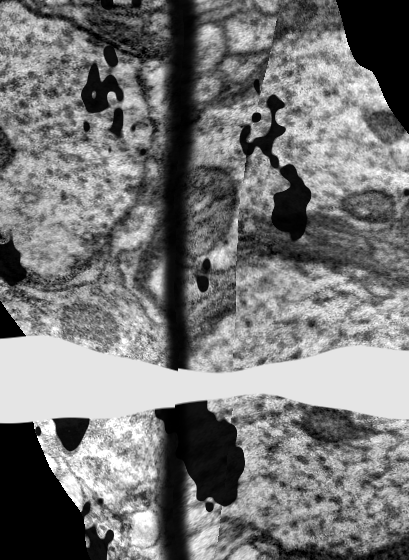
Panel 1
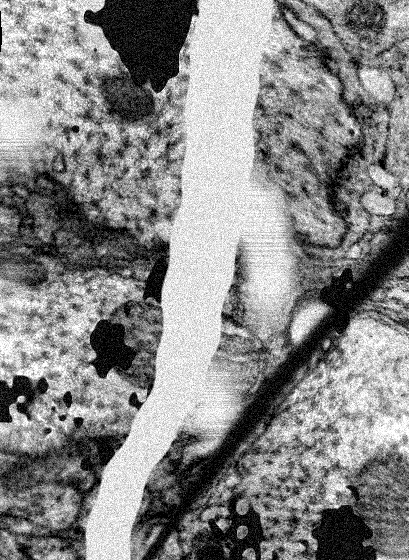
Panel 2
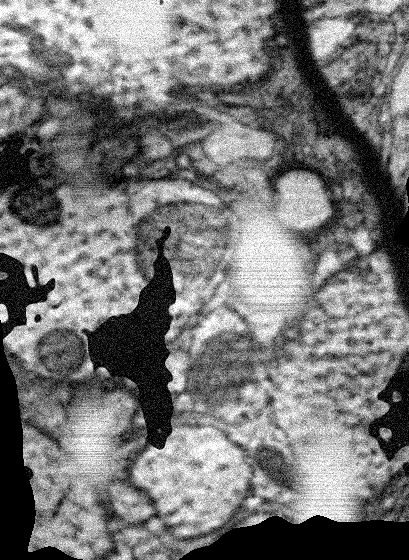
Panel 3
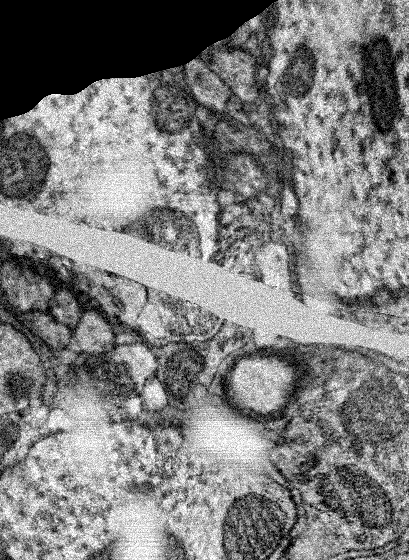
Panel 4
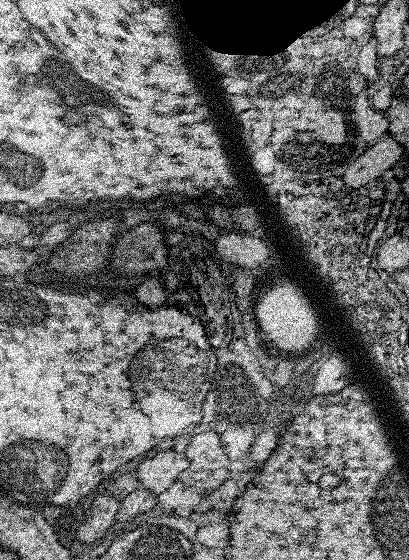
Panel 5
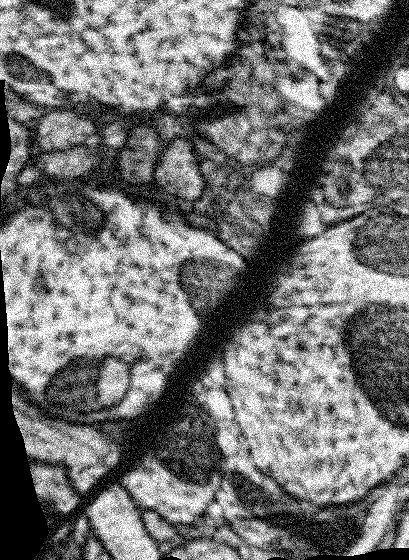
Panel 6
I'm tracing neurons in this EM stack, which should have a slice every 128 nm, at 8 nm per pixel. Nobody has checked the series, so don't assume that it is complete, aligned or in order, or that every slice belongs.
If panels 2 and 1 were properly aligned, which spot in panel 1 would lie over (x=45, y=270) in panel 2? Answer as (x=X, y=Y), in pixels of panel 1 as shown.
(x=350, y=215)

